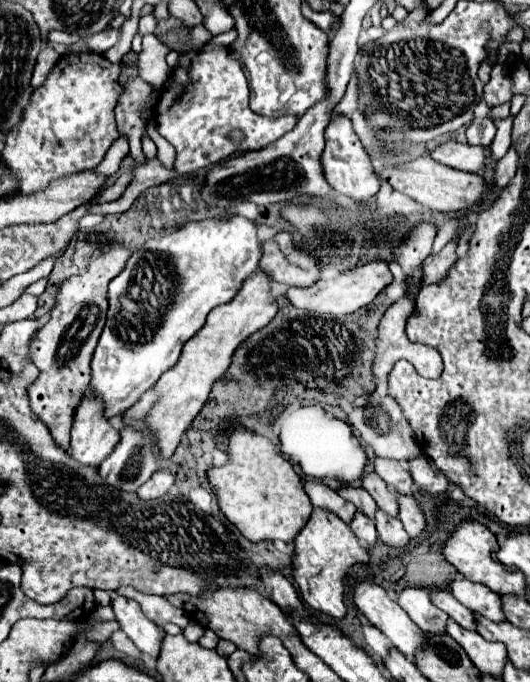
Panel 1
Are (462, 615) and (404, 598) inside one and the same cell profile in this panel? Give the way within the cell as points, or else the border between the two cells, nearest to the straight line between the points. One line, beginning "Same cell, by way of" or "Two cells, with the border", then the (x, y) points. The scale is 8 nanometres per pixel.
Two cells, with the border (430, 592), (431, 601), (433, 601), (433, 603), (439, 609), (441, 609), (441, 611), (444, 611), (447, 615), (449, 615), (450, 618)

